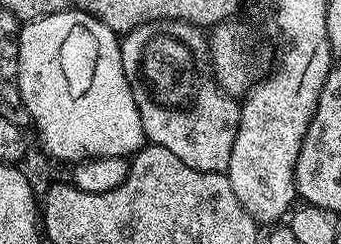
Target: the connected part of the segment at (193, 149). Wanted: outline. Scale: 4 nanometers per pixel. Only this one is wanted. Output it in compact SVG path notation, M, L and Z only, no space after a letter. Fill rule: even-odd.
M148 22L124 35L120 43L123 72L135 96L146 139L175 152L191 168L226 173L241 108L236 97L221 89L216 77L209 78L209 40L202 27L189 22Z

